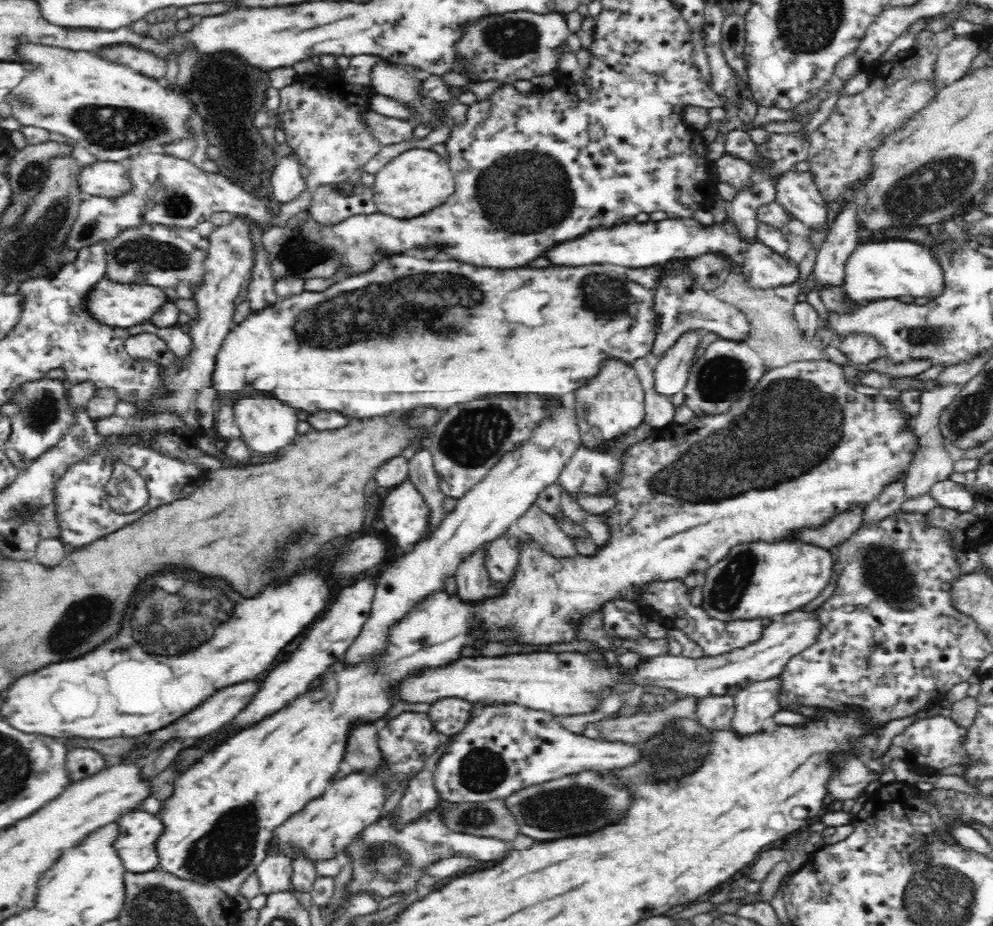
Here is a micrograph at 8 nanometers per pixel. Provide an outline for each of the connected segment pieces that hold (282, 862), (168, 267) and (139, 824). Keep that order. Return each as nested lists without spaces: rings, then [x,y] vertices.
[[[269,842],[266,857],[256,867],[256,873],[262,886],[262,893],[270,894],[275,891],[289,889],[293,868],[291,858],[280,847],[279,842]]]
[[[144,222],[122,228],[106,242],[107,269],[105,274],[116,282],[150,284],[157,287],[176,286],[188,281],[198,282],[204,253],[194,252],[195,246],[181,238],[174,226]]]
[[[138,810],[124,814],[115,824],[118,835],[113,850],[122,860],[124,871],[142,873],[156,868],[152,844],[160,834],[160,820],[154,814]]]

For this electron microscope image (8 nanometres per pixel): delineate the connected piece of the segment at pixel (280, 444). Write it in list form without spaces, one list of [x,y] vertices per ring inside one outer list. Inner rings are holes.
[[[260,394],[245,396],[236,404],[228,405],[234,408],[233,419],[240,429],[242,442],[248,447],[248,450],[260,452],[260,454],[274,454],[292,444],[298,436],[298,412],[290,406],[286,406],[280,400],[266,398]]]

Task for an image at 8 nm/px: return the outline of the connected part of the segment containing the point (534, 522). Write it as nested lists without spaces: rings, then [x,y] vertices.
[[[536,504],[514,524],[514,528],[535,537],[542,546],[540,552],[552,558],[574,560],[581,555],[575,541],[562,530],[561,523]]]

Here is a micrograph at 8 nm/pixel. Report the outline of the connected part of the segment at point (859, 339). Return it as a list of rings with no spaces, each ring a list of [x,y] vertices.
[[[852,332],[836,345],[853,363],[866,365],[887,355],[880,341],[870,333]]]

